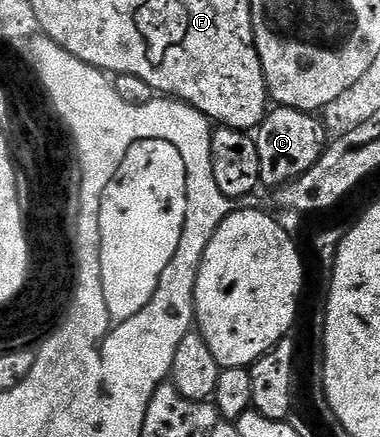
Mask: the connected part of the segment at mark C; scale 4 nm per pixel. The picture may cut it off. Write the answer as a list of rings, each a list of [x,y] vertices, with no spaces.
[[[280,106],[274,107],[255,129],[255,139],[259,150],[261,183],[270,190],[282,188],[287,182],[307,174],[307,170],[319,162],[327,147],[324,123],[314,113]]]

